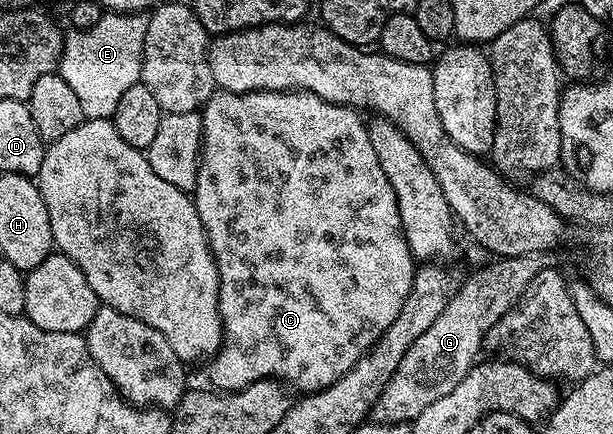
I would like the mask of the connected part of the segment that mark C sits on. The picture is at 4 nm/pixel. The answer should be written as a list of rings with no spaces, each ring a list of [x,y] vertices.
[[[217,90],[214,93],[210,100],[208,97],[204,101],[203,107],[199,112],[201,115],[201,151],[197,161],[197,177],[191,189],[193,206],[201,219],[201,230],[204,239],[206,241],[209,239],[207,248],[208,251],[213,253],[213,261],[217,267],[219,282],[221,283],[219,294],[217,295],[217,309],[221,315],[223,339],[221,341],[221,349],[217,351],[217,355],[212,357],[207,364],[207,367],[209,367],[209,380],[213,383],[210,385],[218,392],[240,392],[248,384],[254,384],[260,380],[276,380],[290,389],[296,390],[298,388],[298,393],[301,394],[312,394],[321,391],[322,388],[330,388],[336,380],[340,380],[343,374],[347,374],[347,370],[351,370],[351,366],[355,366],[355,362],[359,362],[359,358],[363,358],[365,352],[368,352],[377,343],[377,339],[387,330],[387,326],[391,326],[391,322],[395,322],[399,310],[403,310],[403,302],[413,285],[415,261],[411,250],[407,246],[407,238],[401,229],[395,190],[391,190],[391,182],[387,182],[387,174],[383,174],[383,166],[379,166],[379,158],[371,146],[371,138],[369,137],[366,121],[364,119],[361,121],[362,113],[358,109],[350,108],[347,104],[329,102],[315,94],[300,90],[287,92],[226,92]]]

